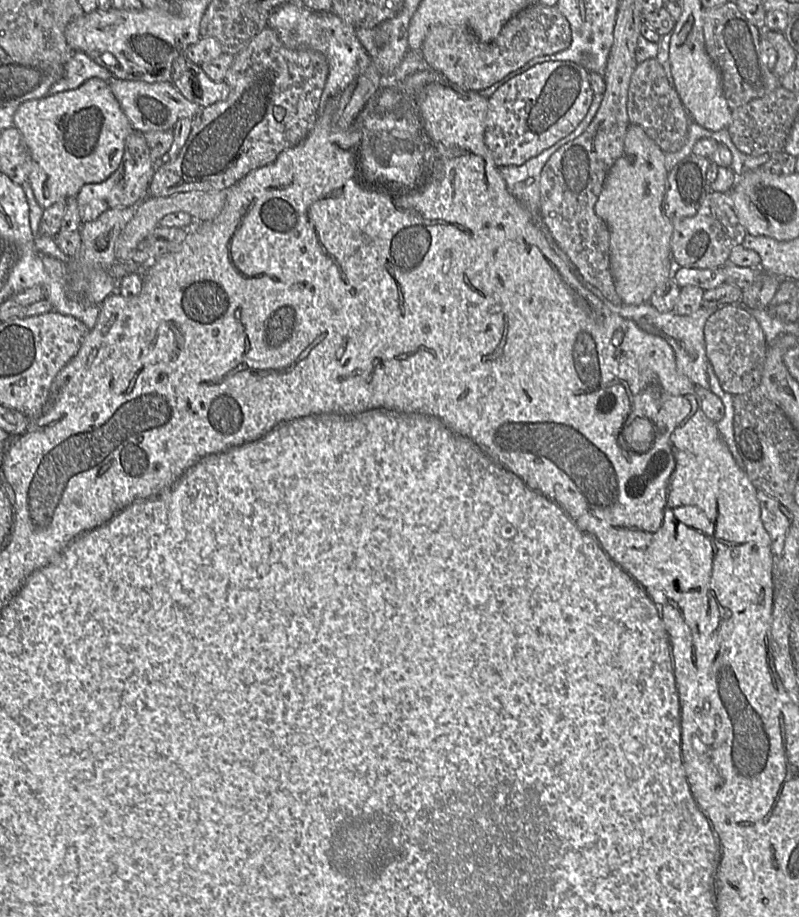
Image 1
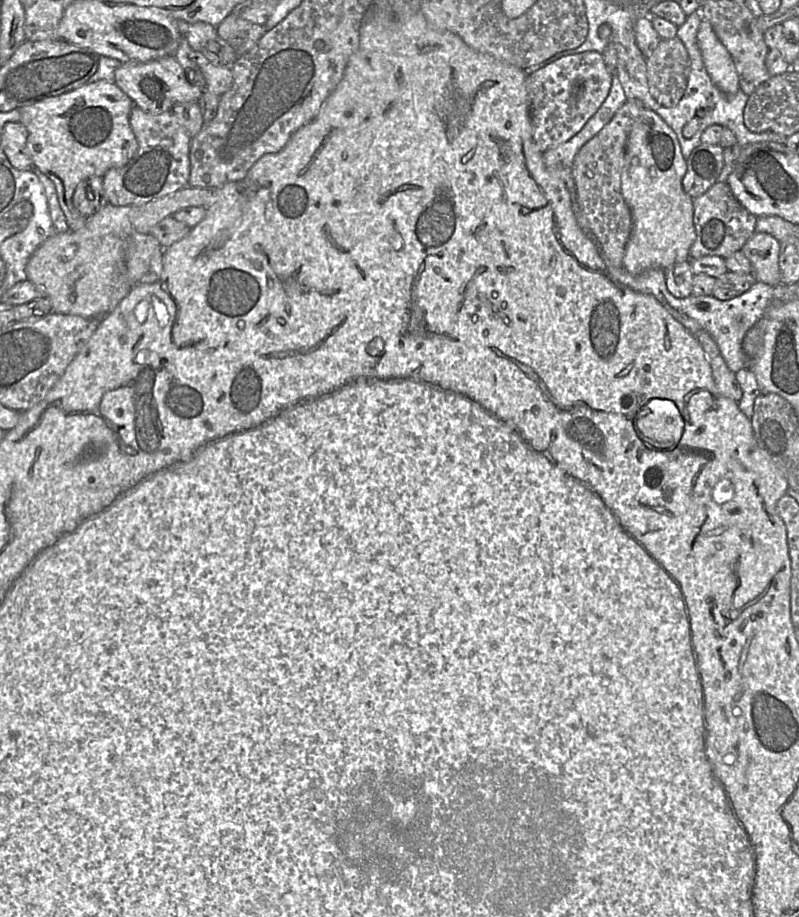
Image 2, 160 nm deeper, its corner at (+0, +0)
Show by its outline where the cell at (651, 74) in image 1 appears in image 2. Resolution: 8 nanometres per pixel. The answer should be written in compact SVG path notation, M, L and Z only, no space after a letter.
M674 37L661 40L646 59L650 94L663 107L678 104L687 87L689 54L684 43Z

